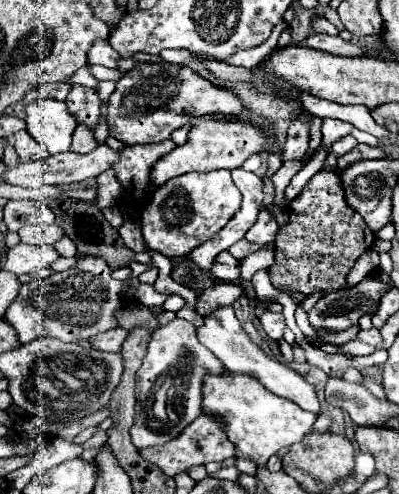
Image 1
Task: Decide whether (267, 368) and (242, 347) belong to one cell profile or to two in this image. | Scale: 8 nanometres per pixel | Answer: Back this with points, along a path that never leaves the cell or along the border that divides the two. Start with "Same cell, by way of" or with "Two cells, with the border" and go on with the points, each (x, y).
Same cell, by way of (263, 362)

